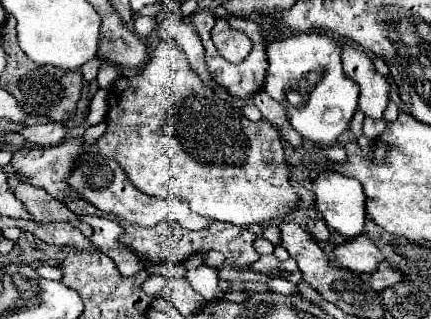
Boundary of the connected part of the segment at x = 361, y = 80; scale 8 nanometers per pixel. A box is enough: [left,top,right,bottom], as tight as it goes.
[343,45,389,119]

